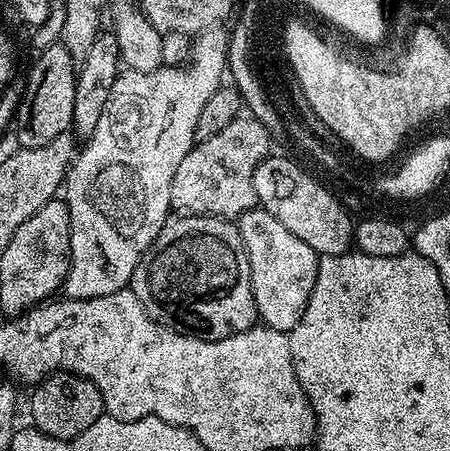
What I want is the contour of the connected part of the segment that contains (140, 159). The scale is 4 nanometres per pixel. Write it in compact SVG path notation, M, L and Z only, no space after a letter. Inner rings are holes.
M213 27L210 29L205 29L203 33L199 34L192 41L192 56L188 58L186 64L181 67L178 65L164 65L161 68L158 68L154 71L150 71L147 73L146 71L136 71L130 68L125 68L121 73L116 76L116 82L114 83L114 87L110 87L110 99L106 99L106 107L102 107L102 119L98 119L98 127L94 127L94 131L86 138L83 142L84 150L77 152L75 154L74 160L68 170L68 176L62 186L62 197L63 200L68 203L68 210L70 211L70 223L72 224L72 262L70 263L70 271L66 275L66 279L64 280L64 288L62 290L63 296L65 298L71 299L73 301L77 301L78 299L90 299L91 297L97 297L98 295L108 295L113 293L114 291L118 291L119 289L129 288L130 282L132 280L132 276L134 275L134 271L138 267L138 263L142 259L142 255L145 251L149 249L150 246L154 243L154 239L160 232L162 231L162 227L167 223L168 218L170 216L170 210L172 209L172 196L170 195L170 187L174 187L174 171L178 171L178 163L182 163L182 159L186 159L186 155L189 151L191 151L194 142L197 140L198 134L196 134L196 128L200 125L200 116L204 113L204 108L208 105L208 100L211 99L212 96L216 93L216 88L220 85L220 80L223 77L226 77L226 70L229 68L228 66L228 45L229 45L229 34L224 31L223 28Z

